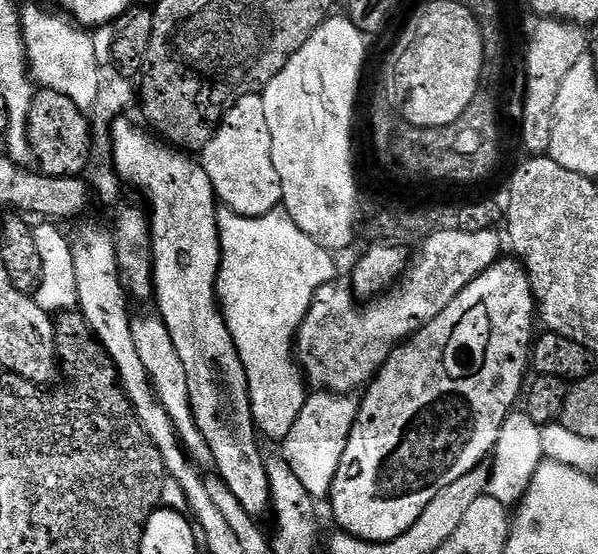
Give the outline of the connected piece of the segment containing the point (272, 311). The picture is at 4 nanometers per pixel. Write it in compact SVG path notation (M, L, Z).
M229 210L219 211L218 233L220 234L220 242L222 243L222 261L220 262L220 270L218 271L218 302L222 310L222 317L226 319L228 330L236 342L236 350L240 354L240 362L244 362L244 370L246 371L248 386L250 387L250 405L252 406L252 414L254 415L254 427L258 429L259 433L265 439L267 436L270 440L281 442L285 440L288 430L292 430L292 426L296 426L296 418L300 418L300 410L306 405L308 395L307 381L304 379L303 373L296 363L298 327L306 320L308 310L314 301L314 295L325 284L335 283L335 257L327 252L326 249L321 248L315 240L310 240L308 234L304 234L304 230L300 230L300 226L296 226L296 222L292 222L292 218L285 210L275 210L263 216L241 216Z

